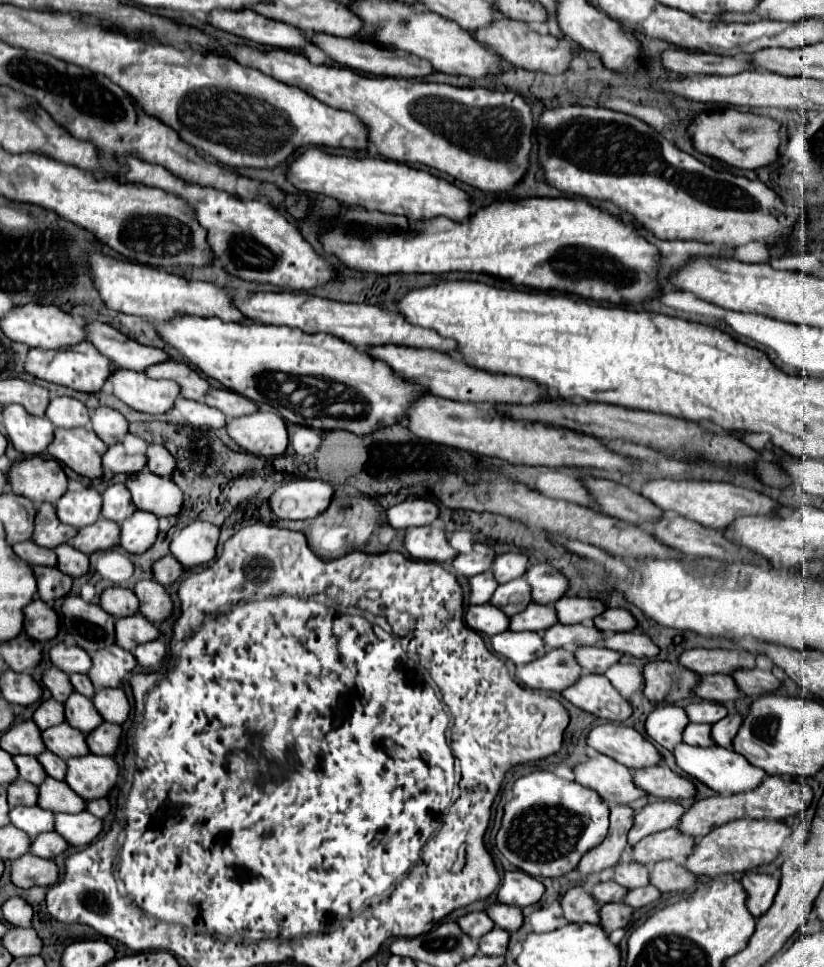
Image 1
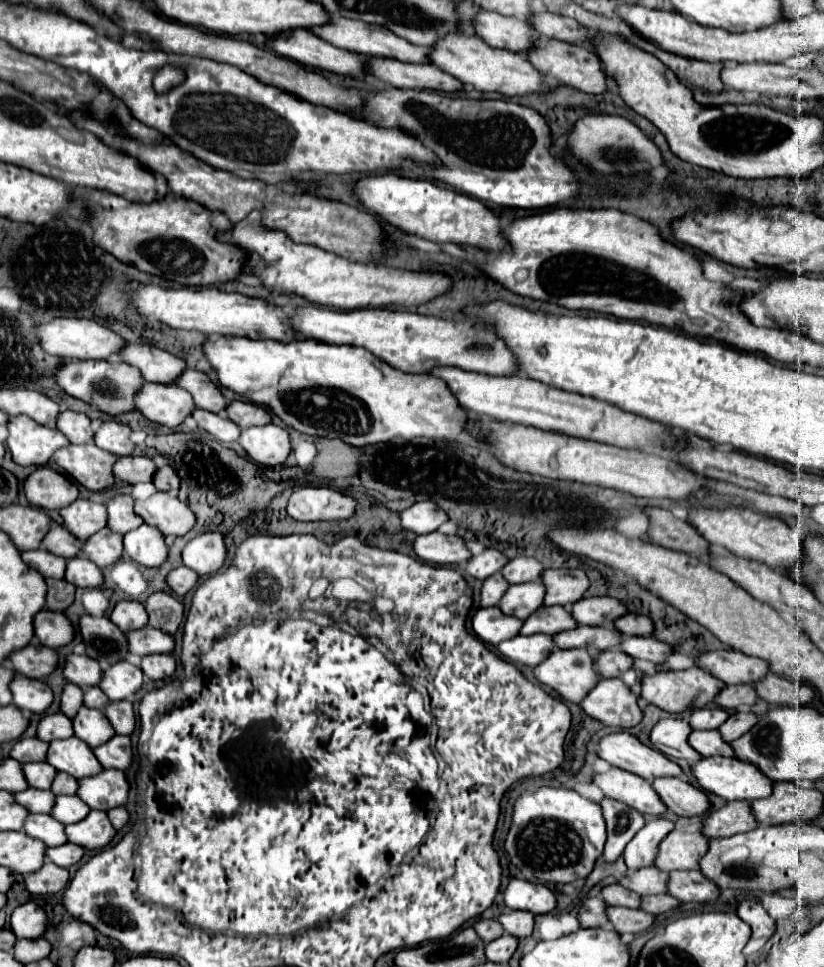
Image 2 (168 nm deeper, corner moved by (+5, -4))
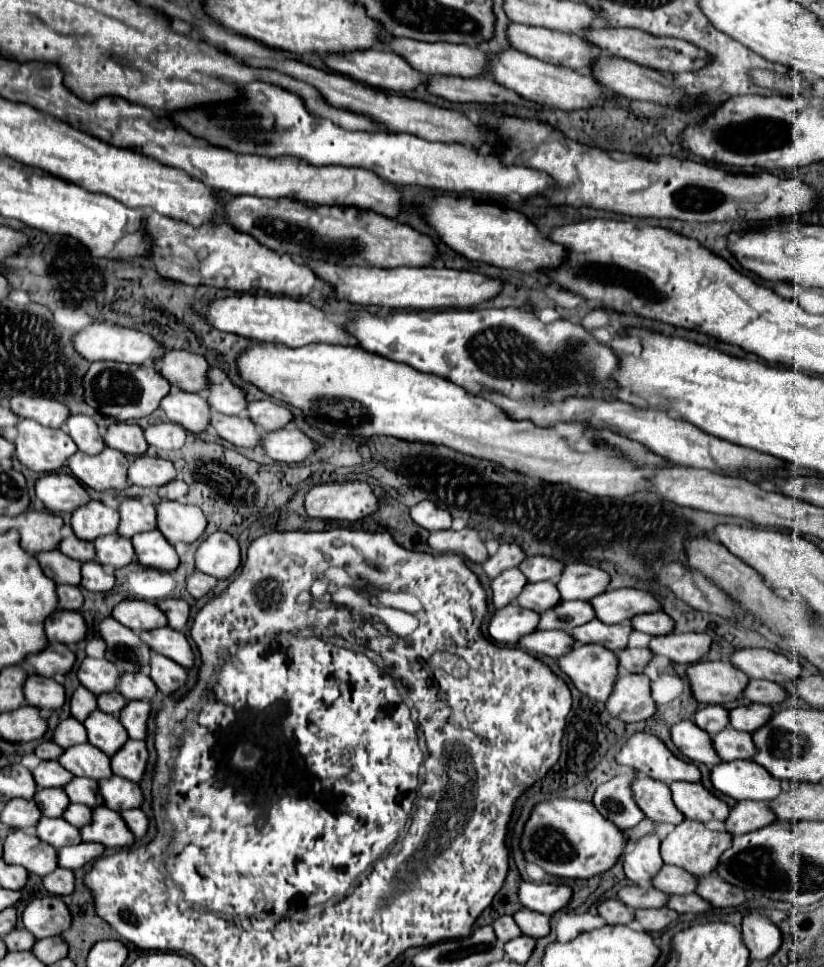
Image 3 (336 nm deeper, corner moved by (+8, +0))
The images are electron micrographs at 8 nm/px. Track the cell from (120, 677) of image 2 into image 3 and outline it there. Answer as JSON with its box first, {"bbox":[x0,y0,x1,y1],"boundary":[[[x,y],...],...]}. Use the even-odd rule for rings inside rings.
{"bbox":[119,673,159,701],"boundary":[[[123,673],[119,681],[119,693],[127,701],[143,701],[143,699],[151,701],[159,693],[159,689],[153,683],[153,679],[143,673]]]}

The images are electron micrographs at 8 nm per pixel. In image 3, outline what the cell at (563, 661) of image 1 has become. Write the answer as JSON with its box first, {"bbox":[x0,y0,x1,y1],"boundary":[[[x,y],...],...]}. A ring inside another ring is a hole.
{"bbox":[559,643,619,701],"boundary":[[[575,643],[575,647],[559,659],[561,669],[571,677],[573,685],[587,697],[595,701],[607,701],[607,697],[613,691],[615,679],[619,675],[619,661],[617,655],[611,653],[611,649],[605,649],[603,645],[581,645]]]}

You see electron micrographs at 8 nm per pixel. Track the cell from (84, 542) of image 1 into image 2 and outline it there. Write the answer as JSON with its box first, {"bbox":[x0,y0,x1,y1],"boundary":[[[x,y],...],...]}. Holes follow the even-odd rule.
{"bbox":[82,527,122,569],"boundary":[[[108,527],[100,529],[90,539],[84,541],[82,555],[94,561],[100,569],[108,567],[122,557],[122,535],[116,531],[110,531]]]}

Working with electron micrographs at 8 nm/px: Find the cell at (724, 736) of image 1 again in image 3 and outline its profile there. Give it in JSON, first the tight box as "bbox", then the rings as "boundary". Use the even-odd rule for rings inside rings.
{"bbox":[729,703,773,731],"boundary":[[[753,703],[753,705],[743,705],[743,707],[737,707],[729,713],[731,717],[731,727],[737,729],[737,731],[757,731],[761,729],[769,717],[771,717],[773,709],[769,705],[759,705],[759,703]]]}

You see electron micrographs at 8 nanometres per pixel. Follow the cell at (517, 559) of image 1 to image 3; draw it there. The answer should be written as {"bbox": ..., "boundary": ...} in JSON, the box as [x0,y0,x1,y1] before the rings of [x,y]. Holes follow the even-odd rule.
{"bbox":[519,557,563,583],"boundary":[[[527,557],[519,569],[525,573],[525,577],[531,581],[531,583],[537,583],[537,581],[557,581],[563,573],[563,563],[557,561],[557,559],[549,559],[549,557]]]}

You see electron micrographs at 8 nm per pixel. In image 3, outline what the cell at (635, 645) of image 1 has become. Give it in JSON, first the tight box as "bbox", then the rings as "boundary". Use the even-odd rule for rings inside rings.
{"bbox":[649,633,711,663],"boundary":[[[669,633],[653,637],[649,649],[673,663],[699,663],[709,653],[711,641],[707,633]]]}

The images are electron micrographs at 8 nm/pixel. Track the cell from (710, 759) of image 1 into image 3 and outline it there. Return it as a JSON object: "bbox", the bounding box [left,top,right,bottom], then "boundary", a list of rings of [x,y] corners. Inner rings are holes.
{"bbox":[711,761,781,801],"boundary":[[[731,761],[713,767],[711,781],[721,793],[743,801],[773,801],[781,795],[781,781],[771,777],[765,767],[755,761]]]}

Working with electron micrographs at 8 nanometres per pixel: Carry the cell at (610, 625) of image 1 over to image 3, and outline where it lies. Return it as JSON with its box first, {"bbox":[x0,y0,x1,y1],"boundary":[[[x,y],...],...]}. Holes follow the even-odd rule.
{"bbox":[631,611,675,635],"boundary":[[[663,611],[637,615],[631,619],[631,625],[633,625],[633,629],[649,633],[649,635],[669,635],[675,629],[675,621]]]}

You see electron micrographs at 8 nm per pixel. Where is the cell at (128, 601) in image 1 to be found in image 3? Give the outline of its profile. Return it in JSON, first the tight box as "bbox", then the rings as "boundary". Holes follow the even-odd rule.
{"bbox":[113,601,167,631],"boundary":[[[125,601],[113,609],[113,617],[133,631],[151,631],[167,625],[167,617],[155,603],[147,601]]]}

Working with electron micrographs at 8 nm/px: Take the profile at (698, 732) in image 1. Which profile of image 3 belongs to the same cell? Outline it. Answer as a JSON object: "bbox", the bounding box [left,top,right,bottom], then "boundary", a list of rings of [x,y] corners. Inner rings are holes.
{"bbox":[713,727,757,761],"boundary":[[[727,727],[721,733],[713,735],[713,747],[723,761],[753,759],[757,753],[757,747],[753,743],[753,735],[737,731],[733,727]]]}

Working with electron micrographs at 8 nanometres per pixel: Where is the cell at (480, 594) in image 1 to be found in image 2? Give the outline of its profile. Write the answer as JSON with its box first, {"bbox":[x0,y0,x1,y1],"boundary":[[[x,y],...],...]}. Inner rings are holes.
{"bbox":[480,573,508,607],"boundary":[[[494,573],[492,577],[484,579],[482,589],[480,589],[480,607],[492,607],[496,601],[500,601],[500,593],[508,589],[508,583],[500,573]]]}

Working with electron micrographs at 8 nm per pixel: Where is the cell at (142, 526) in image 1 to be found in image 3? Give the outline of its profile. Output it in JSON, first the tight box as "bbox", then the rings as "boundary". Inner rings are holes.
{"bbox":[131,529,179,571],"boundary":[[[155,529],[149,533],[139,533],[131,541],[141,565],[159,571],[175,571],[179,567],[179,555],[161,531]]]}

